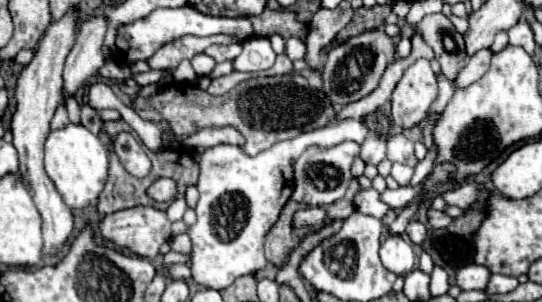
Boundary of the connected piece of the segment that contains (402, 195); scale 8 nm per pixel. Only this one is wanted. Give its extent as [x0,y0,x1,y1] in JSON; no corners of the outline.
[381,183,423,211]

